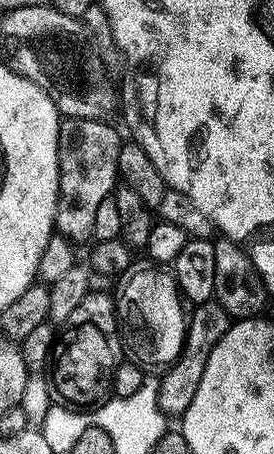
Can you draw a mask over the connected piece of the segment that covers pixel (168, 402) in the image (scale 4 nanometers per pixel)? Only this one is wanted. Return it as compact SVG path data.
M211 299L193 306L186 326L186 343L182 347L182 353L177 361L165 370L166 373L158 381L158 405L167 418L178 419L186 413L190 404L196 399L196 393L204 379L204 369L208 363L208 357L212 355L212 347L224 339L224 335L230 329L232 318L224 311L224 307Z

